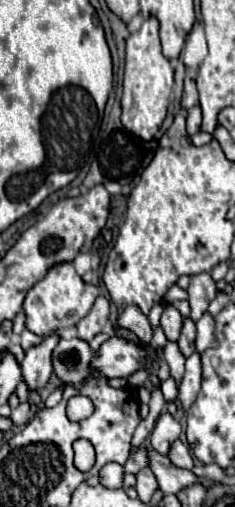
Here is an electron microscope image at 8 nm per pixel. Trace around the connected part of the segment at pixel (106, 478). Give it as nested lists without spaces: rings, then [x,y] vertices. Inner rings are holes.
[[[106,463],[106,467],[100,469],[100,483],[104,487],[122,487],[122,477],[124,477],[124,471],[122,471],[122,465],[118,463]]]

